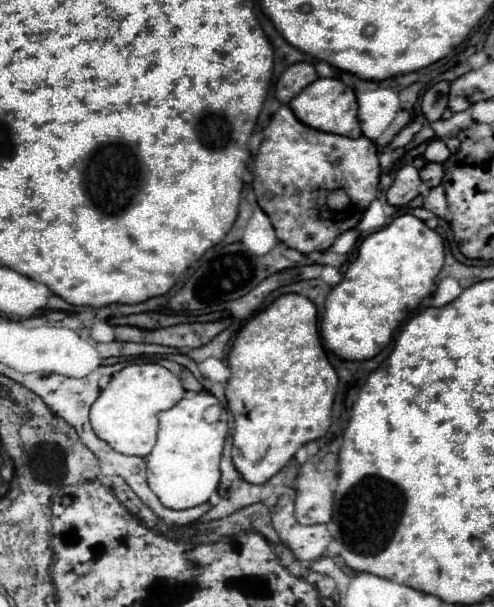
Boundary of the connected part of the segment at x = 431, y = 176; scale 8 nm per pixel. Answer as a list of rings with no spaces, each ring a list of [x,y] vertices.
[[[425,163],[421,169],[421,179],[427,187],[437,187],[443,179],[443,167],[439,163]]]

